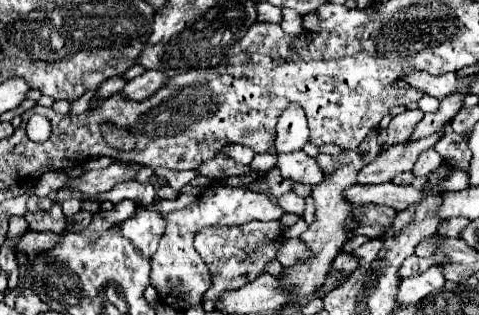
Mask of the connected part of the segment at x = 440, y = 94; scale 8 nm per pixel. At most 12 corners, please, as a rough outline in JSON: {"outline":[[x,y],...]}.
{"outline":[[411,73],[403,79],[439,101],[457,91],[459,75]]}

